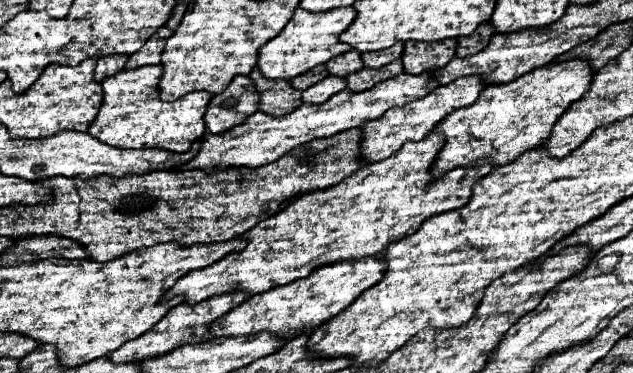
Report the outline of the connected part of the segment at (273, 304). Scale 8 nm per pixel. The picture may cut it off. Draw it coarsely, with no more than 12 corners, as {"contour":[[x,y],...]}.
{"contour":[[382,254],[254,294],[214,336],[312,332],[386,274]]}

